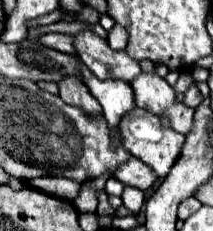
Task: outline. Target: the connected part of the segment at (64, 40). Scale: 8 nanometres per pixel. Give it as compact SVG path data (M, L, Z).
M42 34L42 36L38 36L38 44L46 46L46 48L56 48L60 52L74 54L74 46L72 46L72 36L70 34Z

